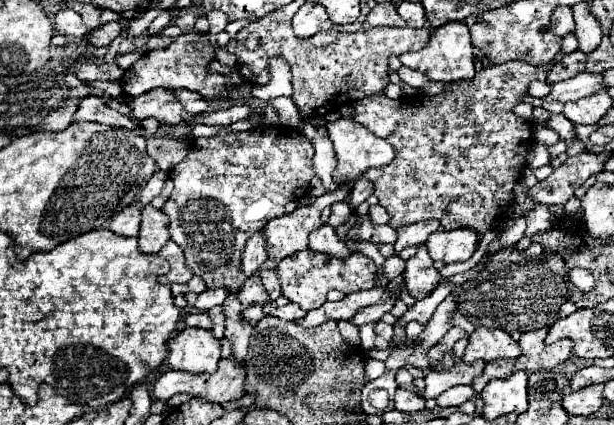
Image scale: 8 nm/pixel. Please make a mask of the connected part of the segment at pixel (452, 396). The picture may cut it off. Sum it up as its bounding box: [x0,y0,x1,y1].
[436,385,476,407]

